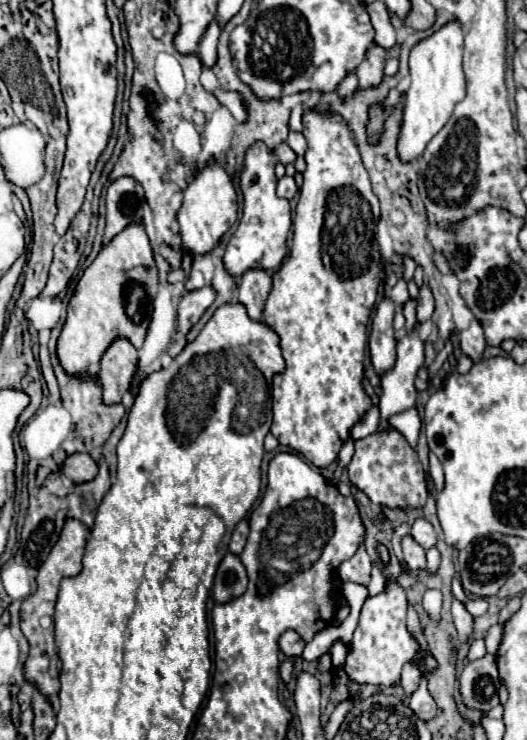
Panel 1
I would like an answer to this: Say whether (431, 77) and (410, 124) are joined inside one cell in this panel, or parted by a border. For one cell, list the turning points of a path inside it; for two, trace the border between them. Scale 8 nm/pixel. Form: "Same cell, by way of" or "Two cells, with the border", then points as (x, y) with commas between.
Same cell, by way of (419, 101)

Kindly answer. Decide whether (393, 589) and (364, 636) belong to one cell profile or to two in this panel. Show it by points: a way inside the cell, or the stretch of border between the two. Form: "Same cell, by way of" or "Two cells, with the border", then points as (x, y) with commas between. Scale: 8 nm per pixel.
Same cell, by way of (372, 630)

